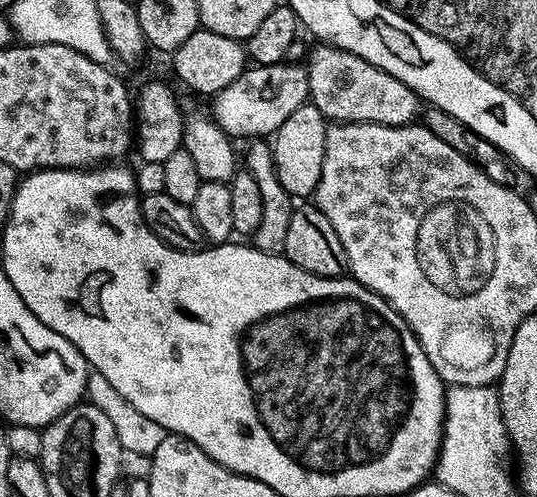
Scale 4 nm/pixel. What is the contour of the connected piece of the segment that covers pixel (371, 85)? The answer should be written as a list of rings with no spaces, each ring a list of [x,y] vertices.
[[[315,44],[305,59],[309,80],[309,102],[316,106],[328,123],[352,122],[353,124],[385,124],[409,126],[420,117],[421,99],[397,76],[389,76],[381,68],[353,56],[336,46]]]

